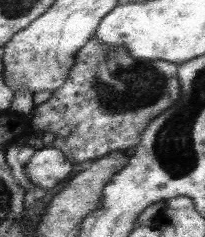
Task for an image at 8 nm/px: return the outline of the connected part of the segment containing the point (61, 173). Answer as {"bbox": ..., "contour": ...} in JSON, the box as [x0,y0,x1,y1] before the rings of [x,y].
{"bbox":[28,146,74,190],"contour":[[[46,146],[29,162],[28,177],[37,186],[53,190],[74,172],[73,165],[59,148]]]}

